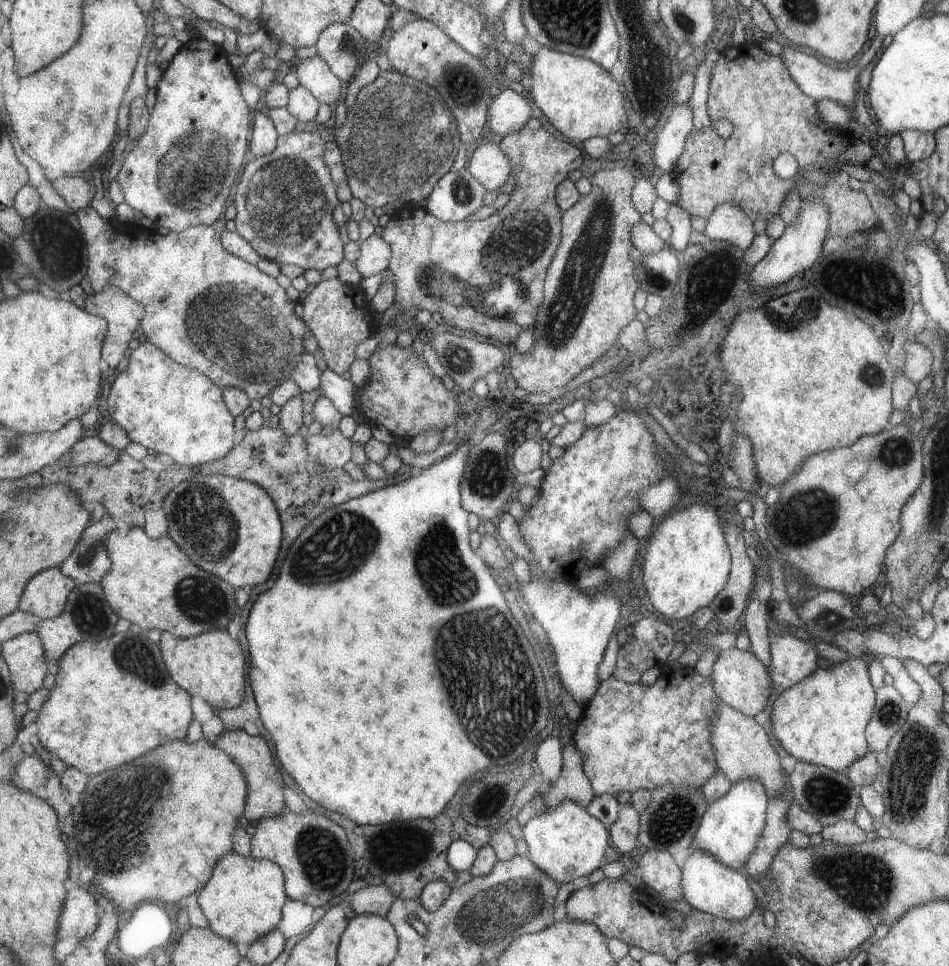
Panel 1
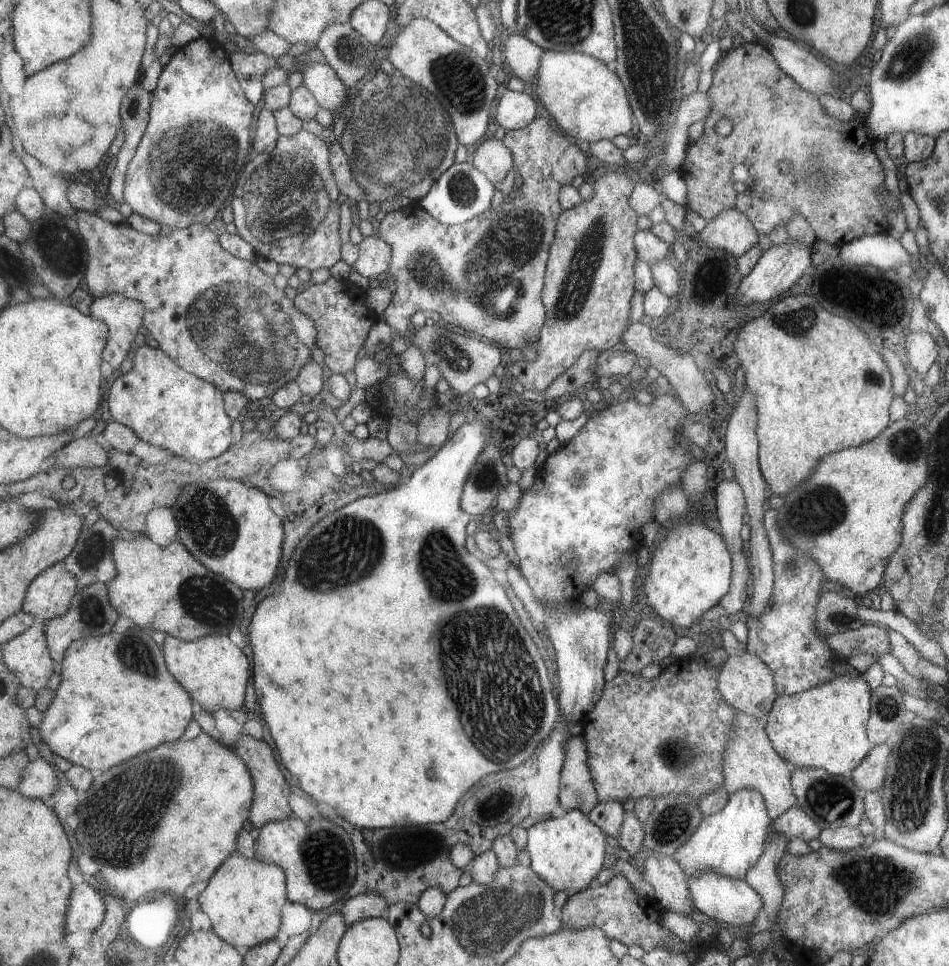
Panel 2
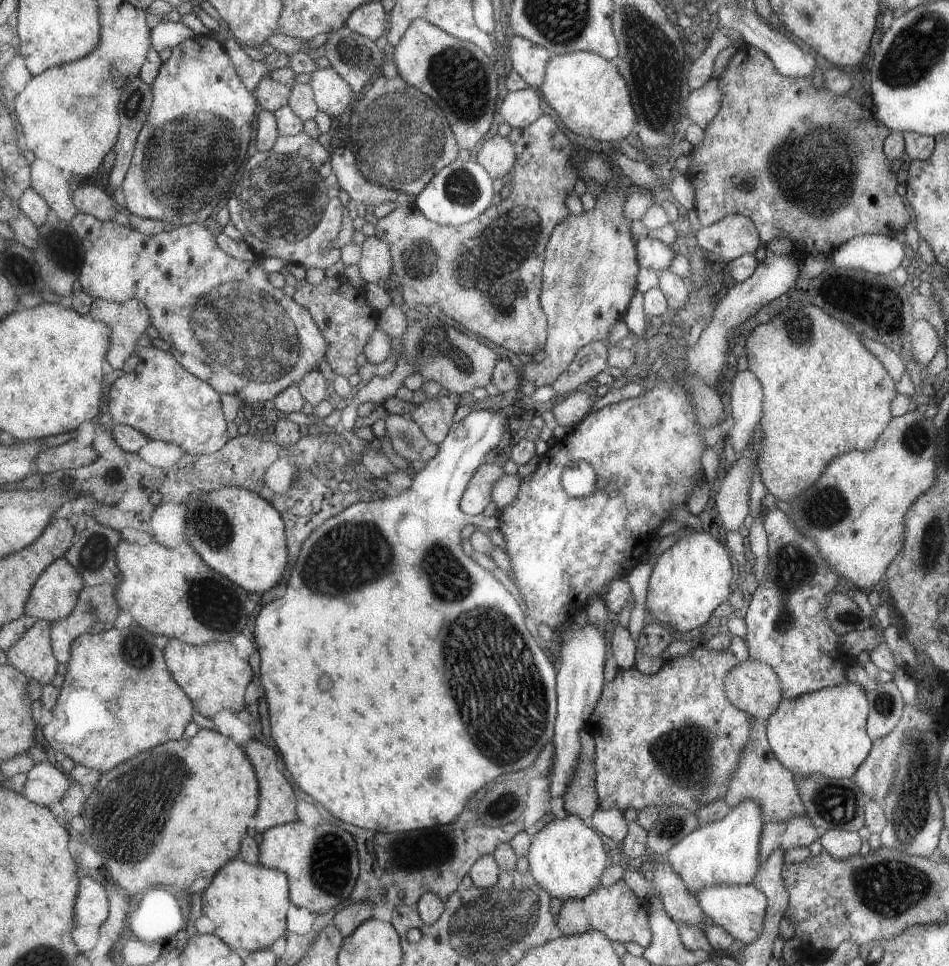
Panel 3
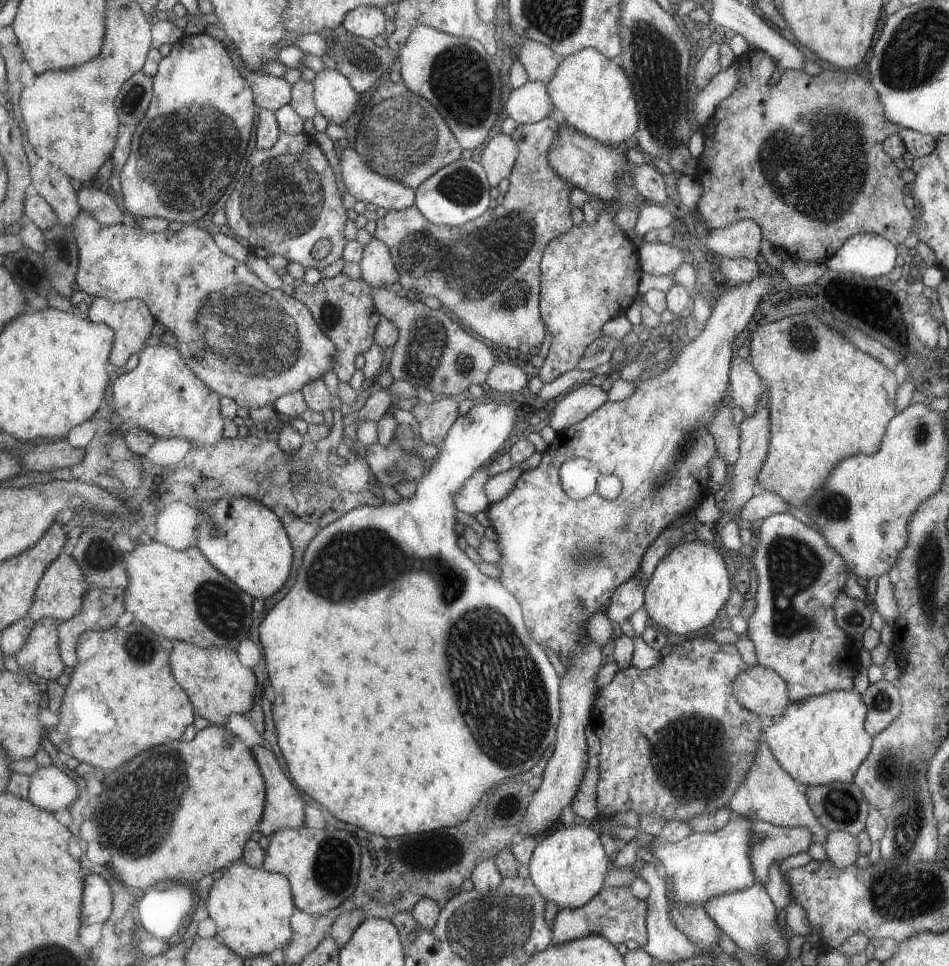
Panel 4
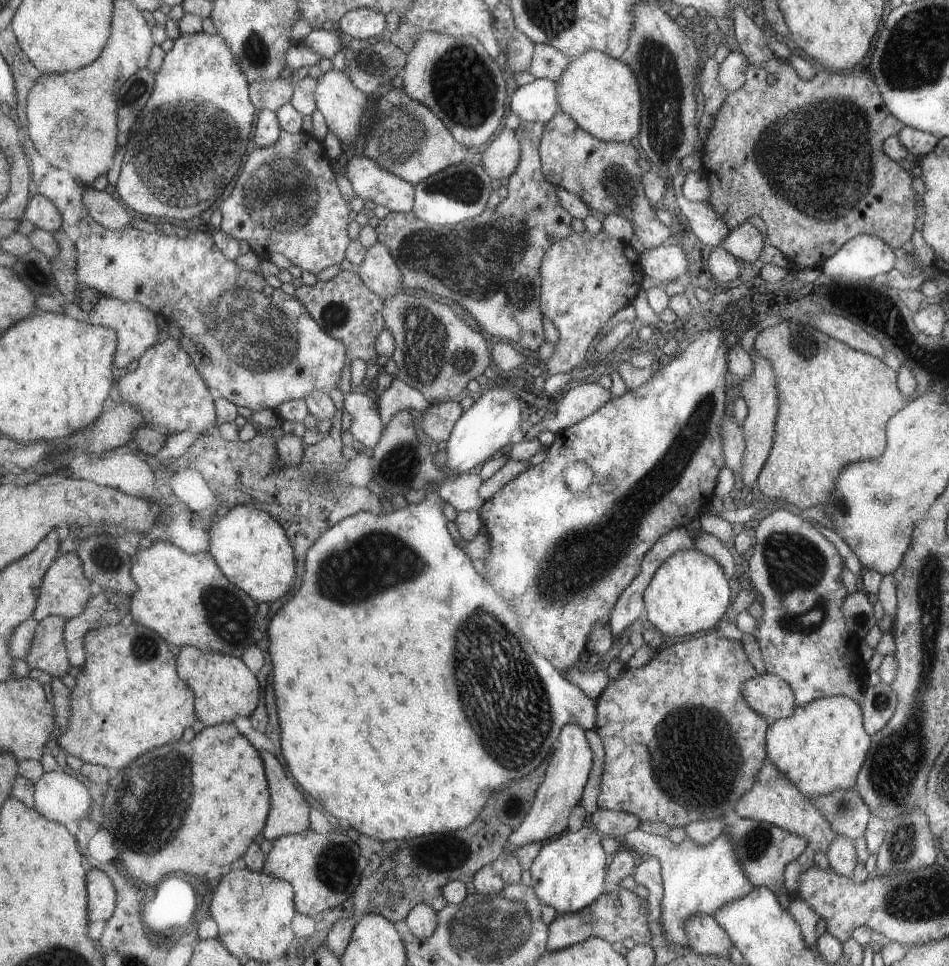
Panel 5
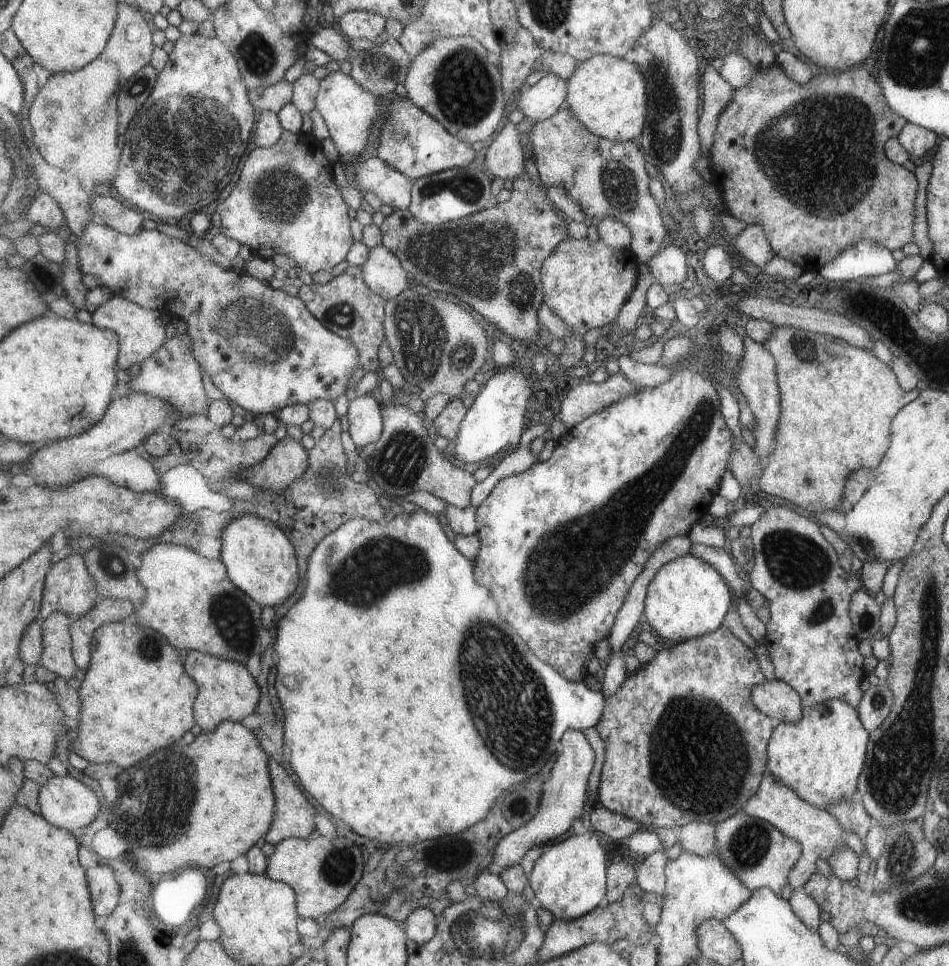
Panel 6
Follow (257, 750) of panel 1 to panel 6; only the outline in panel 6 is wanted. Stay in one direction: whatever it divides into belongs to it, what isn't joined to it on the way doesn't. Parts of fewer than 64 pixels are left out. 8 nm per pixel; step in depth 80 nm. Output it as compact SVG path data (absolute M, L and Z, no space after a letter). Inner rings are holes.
M273 757L269 758L269 772L273 776L275 814L264 841L276 845L289 837L306 839L311 836L315 832L313 806Z

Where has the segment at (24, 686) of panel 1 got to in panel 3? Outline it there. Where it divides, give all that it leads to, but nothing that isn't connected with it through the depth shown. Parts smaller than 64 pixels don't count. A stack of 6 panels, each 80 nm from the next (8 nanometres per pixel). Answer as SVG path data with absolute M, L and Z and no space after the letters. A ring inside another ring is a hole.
M36 619L28 634L7 652L9 664L17 670L48 685L57 676L59 660L53 652L52 623Z

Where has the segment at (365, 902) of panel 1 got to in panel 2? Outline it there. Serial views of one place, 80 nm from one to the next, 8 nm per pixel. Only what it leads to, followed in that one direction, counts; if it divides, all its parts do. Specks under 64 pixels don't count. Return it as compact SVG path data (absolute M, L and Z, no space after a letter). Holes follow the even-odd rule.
M363 893L354 897L347 895L338 912L344 918L348 928L349 925L358 920L367 917L379 917L385 905L386 900L375 893Z

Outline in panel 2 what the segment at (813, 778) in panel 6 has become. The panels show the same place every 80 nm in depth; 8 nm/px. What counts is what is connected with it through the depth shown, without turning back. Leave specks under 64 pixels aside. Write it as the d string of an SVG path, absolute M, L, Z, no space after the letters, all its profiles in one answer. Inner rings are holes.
M836 678L793 695L777 696L767 715L765 732L783 760L795 767L823 769L833 776L848 776L849 773L872 750L872 744L866 735L866 722L869 716L869 686L861 680Z

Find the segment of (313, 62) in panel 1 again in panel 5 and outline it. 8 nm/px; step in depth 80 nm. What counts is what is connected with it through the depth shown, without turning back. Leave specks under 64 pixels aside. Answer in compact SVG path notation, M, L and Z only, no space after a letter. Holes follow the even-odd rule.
M331 69L316 80L315 103L328 130L335 134L345 151L351 151L351 145L359 134L359 121L366 118L367 95L355 88L343 71Z

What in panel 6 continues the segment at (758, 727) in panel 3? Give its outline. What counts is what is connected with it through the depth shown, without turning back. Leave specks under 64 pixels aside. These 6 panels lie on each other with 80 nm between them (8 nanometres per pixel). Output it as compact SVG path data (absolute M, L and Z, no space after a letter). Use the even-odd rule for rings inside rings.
M766 770L755 794L749 798L740 811L762 821L769 821L769 824L779 829L786 837L800 844L803 854L797 859L795 866L788 874L788 883L793 889L802 887L816 871L815 860L822 858L827 861L835 851L845 846L845 830L836 817L831 816L825 809L819 809L801 800L793 789L779 783Z

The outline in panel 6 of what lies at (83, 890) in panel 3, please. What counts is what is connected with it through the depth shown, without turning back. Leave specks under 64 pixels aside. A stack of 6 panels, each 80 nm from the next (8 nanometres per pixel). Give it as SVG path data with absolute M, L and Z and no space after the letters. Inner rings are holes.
M102 861L86 872L96 915L111 916L119 906L122 891L116 872Z

